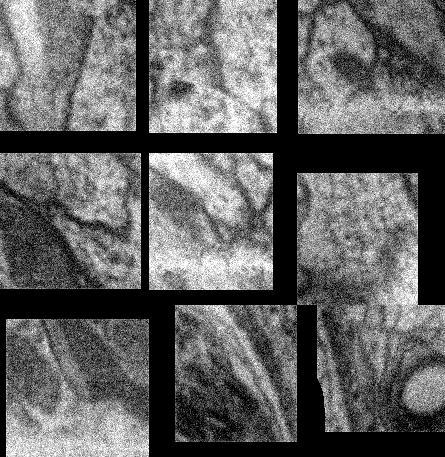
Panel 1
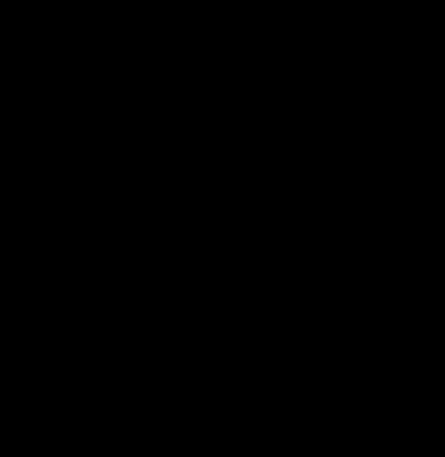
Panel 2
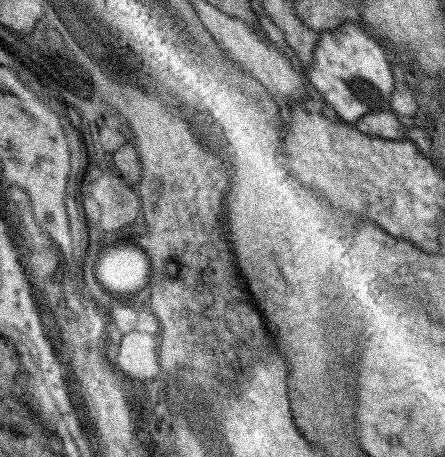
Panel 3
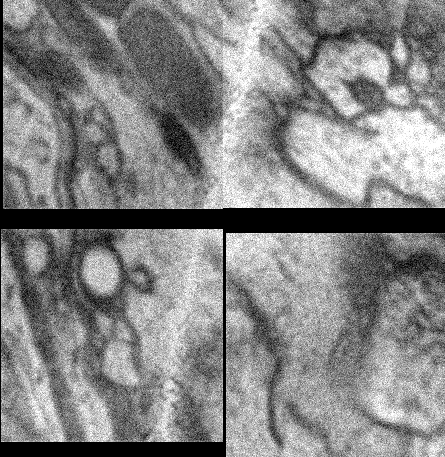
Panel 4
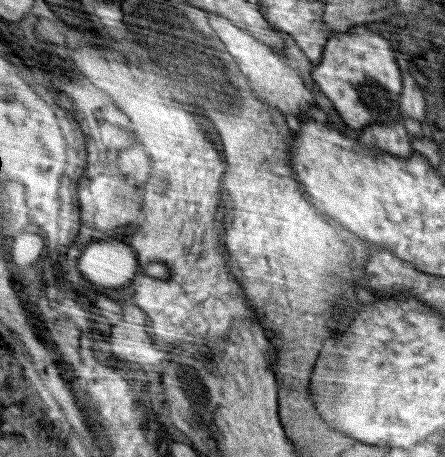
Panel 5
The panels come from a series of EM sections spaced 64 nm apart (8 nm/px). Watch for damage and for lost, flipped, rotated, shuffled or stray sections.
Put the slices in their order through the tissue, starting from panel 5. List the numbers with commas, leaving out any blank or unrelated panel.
5, 4, 3, 1

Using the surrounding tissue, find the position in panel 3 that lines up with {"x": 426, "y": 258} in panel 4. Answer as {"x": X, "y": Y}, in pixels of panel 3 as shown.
{"x": 397, "y": 275}

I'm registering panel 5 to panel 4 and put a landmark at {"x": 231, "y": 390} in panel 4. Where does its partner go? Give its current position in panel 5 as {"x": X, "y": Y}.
{"x": 240, "y": 375}

